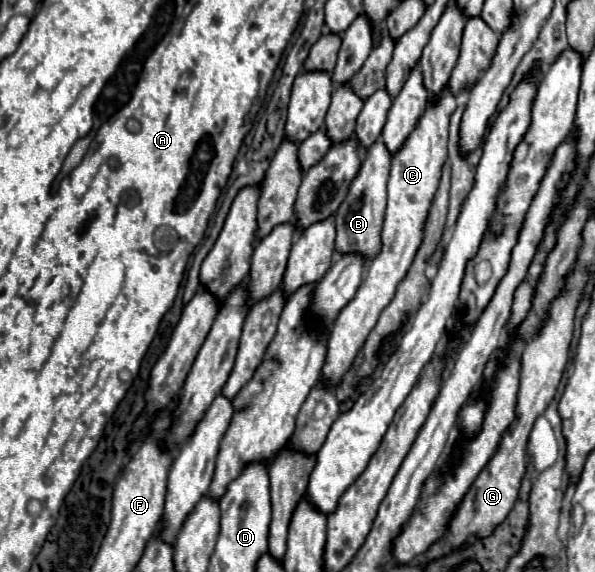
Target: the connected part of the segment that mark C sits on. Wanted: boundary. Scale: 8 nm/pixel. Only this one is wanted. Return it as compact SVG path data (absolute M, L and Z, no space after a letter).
M447 84L435 100L431 100L421 114L415 130L407 136L403 146L391 156L391 176L389 176L389 198L387 212L381 230L381 252L369 262L367 274L363 278L363 286L359 286L359 294L339 312L335 318L335 330L331 332L331 346L327 346L327 362L323 366L323 382L337 386L339 378L347 372L353 358L361 350L367 334L375 326L381 310L395 296L395 286L407 274L407 266L411 266L415 258L415 250L423 238L423 222L427 218L427 210L431 206L433 194L437 190L441 178L441 166L447 160L447 130L449 118L455 112L455 96L451 86Z

